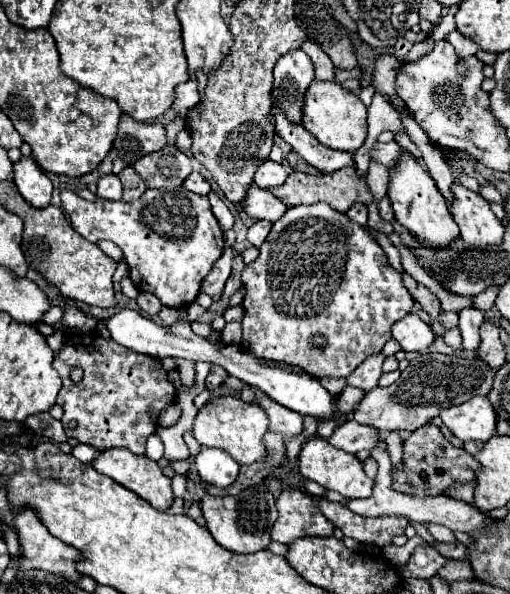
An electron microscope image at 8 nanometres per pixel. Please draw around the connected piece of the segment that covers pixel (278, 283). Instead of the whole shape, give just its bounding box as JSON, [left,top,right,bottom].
[241,202,415,378]

